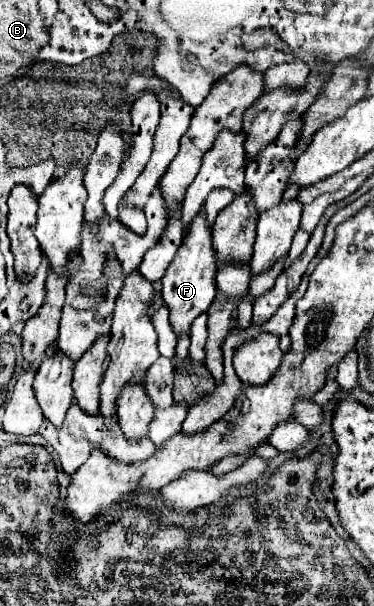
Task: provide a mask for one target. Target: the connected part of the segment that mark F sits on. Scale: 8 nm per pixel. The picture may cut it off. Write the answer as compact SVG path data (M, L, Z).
M205 208L199 210L199 214L193 218L193 222L189 224L187 232L183 234L183 242L177 250L175 260L169 264L165 276L163 276L163 302L169 306L171 312L171 326L175 330L177 336L181 334L189 334L189 326L191 322L207 312L207 308L211 306L213 298L215 298L215 274L217 274L217 254L213 252L213 234L211 234L211 226L207 224L207 216L205 216Z

